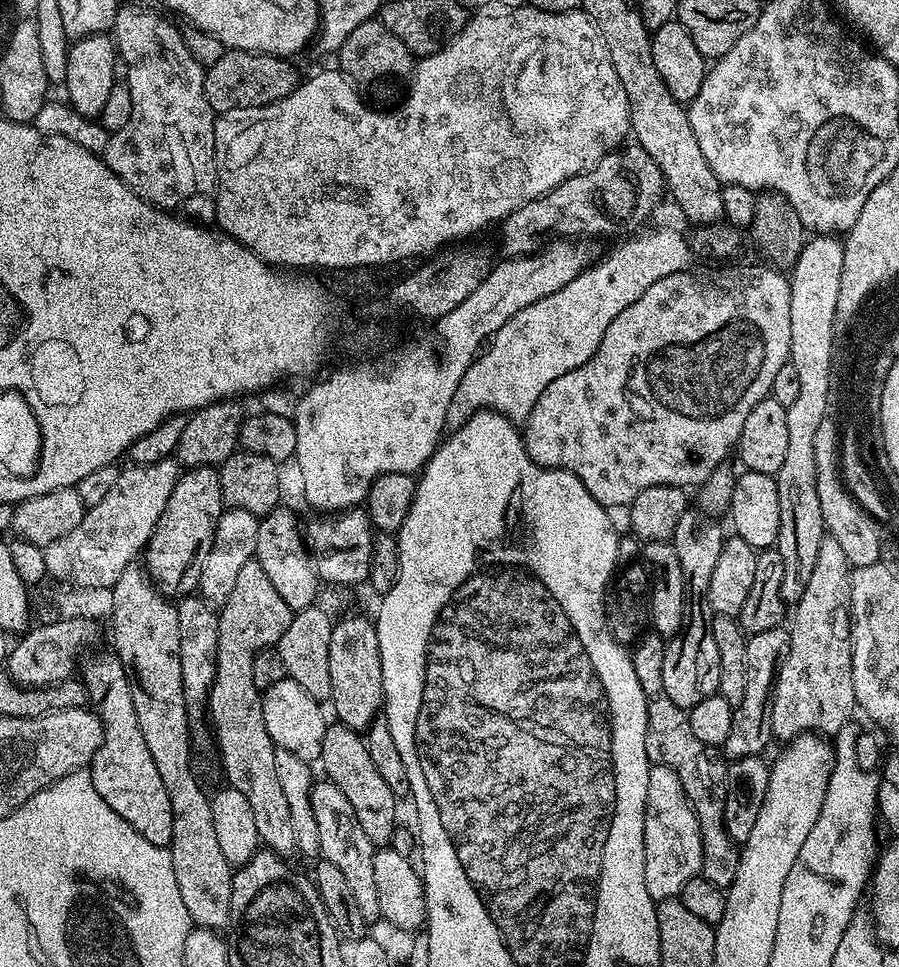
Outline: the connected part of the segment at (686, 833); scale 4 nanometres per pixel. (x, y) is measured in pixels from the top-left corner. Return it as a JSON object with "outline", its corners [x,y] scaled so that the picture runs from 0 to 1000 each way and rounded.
{"outline":[[[727,790],[722,793],[719,809],[719,834],[716,835],[716,907],[719,925],[731,933],[751,931],[759,916],[768,908],[780,905],[781,862],[779,851],[772,842],[763,817],[759,817],[759,805],[745,792]]]}

